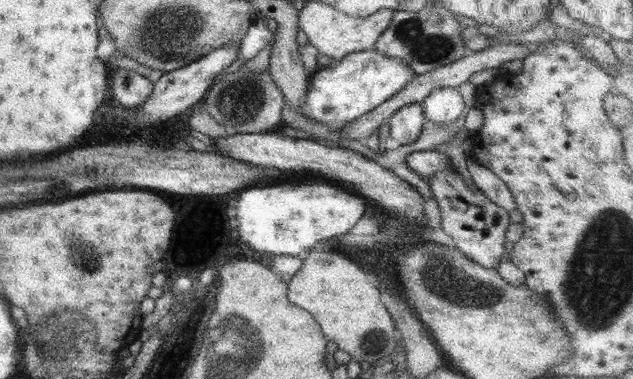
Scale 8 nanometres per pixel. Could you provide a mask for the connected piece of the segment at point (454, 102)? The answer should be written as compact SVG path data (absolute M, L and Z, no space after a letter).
M441 86L431 90L421 104L427 120L441 123L441 125L455 122L459 116L465 114L469 109L465 104L465 99L457 90L457 86Z

